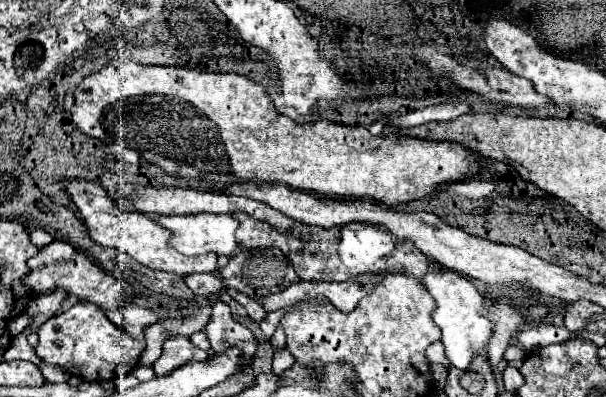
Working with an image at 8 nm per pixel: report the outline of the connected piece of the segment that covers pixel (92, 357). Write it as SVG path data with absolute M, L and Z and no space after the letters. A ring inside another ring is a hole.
M80 302L74 304L70 310L50 318L38 330L38 346L36 354L50 362L62 366L66 372L80 376L82 380L118 380L124 374L130 374L138 364L138 358L144 350L144 340L134 340L124 330L120 330L96 304ZM66 316L70 316L66 320Z

